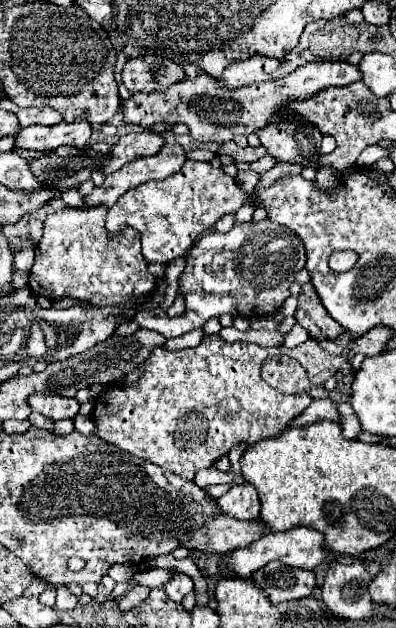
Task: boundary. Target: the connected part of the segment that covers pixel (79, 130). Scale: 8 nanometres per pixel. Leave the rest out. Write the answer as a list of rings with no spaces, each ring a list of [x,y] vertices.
[[[72,121],[72,123],[58,123],[50,127],[30,125],[24,127],[16,135],[16,147],[22,149],[54,149],[60,145],[72,145],[72,147],[86,147],[90,143],[92,125],[86,121]]]

